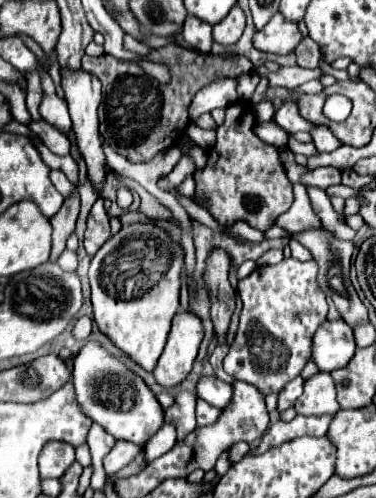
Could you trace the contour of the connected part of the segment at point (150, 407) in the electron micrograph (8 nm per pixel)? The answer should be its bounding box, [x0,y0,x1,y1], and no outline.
[73,341,165,445]

